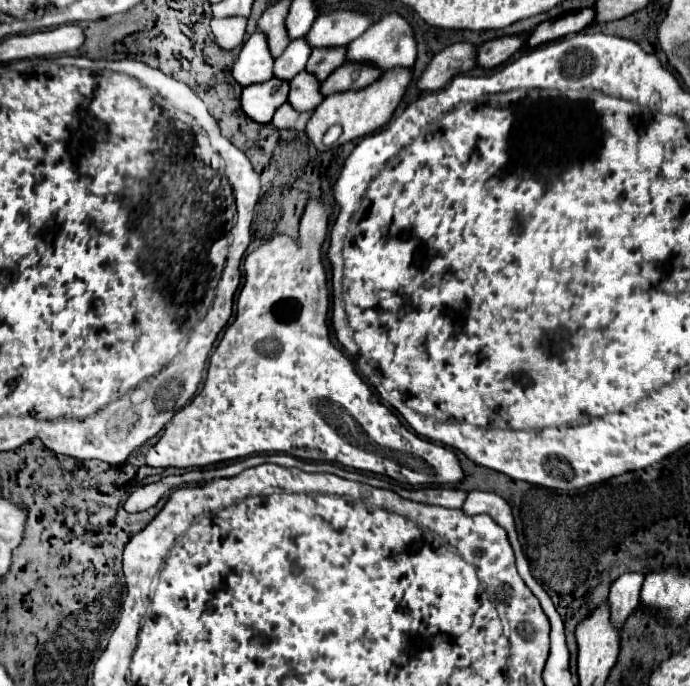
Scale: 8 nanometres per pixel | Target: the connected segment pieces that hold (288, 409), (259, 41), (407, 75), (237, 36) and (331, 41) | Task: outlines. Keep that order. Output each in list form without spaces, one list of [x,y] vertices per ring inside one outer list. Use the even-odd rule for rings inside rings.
[[[308,200],[300,218],[300,230],[298,230],[298,238],[292,236],[274,236],[265,240],[246,256],[244,260],[244,286],[240,290],[238,302],[236,302],[236,320],[226,328],[220,344],[216,346],[212,358],[210,358],[210,368],[208,368],[208,376],[204,382],[202,392],[188,404],[184,406],[166,426],[164,434],[160,436],[160,440],[148,450],[146,454],[146,464],[154,466],[154,468],[206,468],[218,462],[228,462],[228,460],[236,460],[236,458],[244,458],[250,454],[260,454],[260,452],[286,452],[292,456],[298,456],[302,460],[316,460],[316,462],[336,462],[342,466],[348,466],[349,469],[366,470],[366,472],[374,472],[374,474],[384,474],[390,476],[402,484],[412,484],[412,486],[424,486],[424,484],[458,484],[466,478],[466,472],[462,470],[462,464],[456,456],[454,450],[444,448],[442,444],[434,444],[430,440],[420,438],[418,434],[414,434],[410,428],[406,428],[398,416],[386,408],[382,402],[372,402],[372,390],[370,386],[356,374],[354,362],[352,358],[340,348],[336,346],[336,342],[330,336],[330,318],[328,318],[328,308],[330,308],[330,292],[328,292],[328,282],[326,282],[326,270],[322,264],[322,244],[326,240],[326,232],[328,232],[328,220],[332,216],[334,208],[326,206],[322,200]],[[312,430],[324,430],[324,438],[312,438]]]
[[[254,32],[242,46],[234,66],[232,76],[240,86],[252,86],[258,82],[270,80],[272,74],[272,56],[268,54],[268,44],[264,34]]]
[[[398,68],[398,70],[392,70],[390,74],[386,72],[380,80],[376,80],[374,84],[370,84],[364,90],[340,92],[340,94],[332,94],[332,96],[324,98],[324,102],[314,110],[312,118],[306,124],[306,136],[314,142],[318,152],[326,152],[328,148],[322,146],[322,136],[334,124],[342,126],[342,136],[338,138],[336,146],[346,144],[346,142],[350,142],[354,138],[362,138],[366,134],[376,132],[378,128],[382,128],[392,118],[398,102],[402,100],[404,92],[406,92],[406,86],[410,84],[410,78],[412,78],[412,72],[408,68]]]
[[[222,18],[212,20],[212,32],[216,38],[216,44],[222,50],[234,50],[242,44],[244,32],[246,32],[246,18]]]
[[[338,10],[332,14],[318,16],[306,34],[312,48],[340,48],[348,46],[370,26],[370,16],[360,12]]]

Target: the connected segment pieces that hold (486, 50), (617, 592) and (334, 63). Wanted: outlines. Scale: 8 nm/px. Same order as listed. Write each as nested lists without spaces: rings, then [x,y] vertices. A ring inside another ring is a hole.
[[[504,36],[504,38],[484,42],[476,50],[476,66],[490,70],[504,64],[514,52],[522,50],[524,40],[526,36]]]
[[[628,572],[628,574],[622,574],[610,588],[608,606],[612,614],[612,624],[618,628],[618,632],[622,632],[626,618],[638,606],[638,594],[640,594],[642,582],[644,582],[644,574]]]
[[[346,48],[340,50],[312,50],[306,72],[314,74],[320,82],[324,82],[338,66],[346,60]]]

